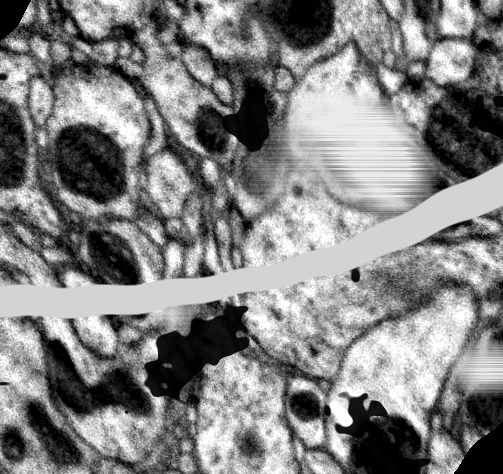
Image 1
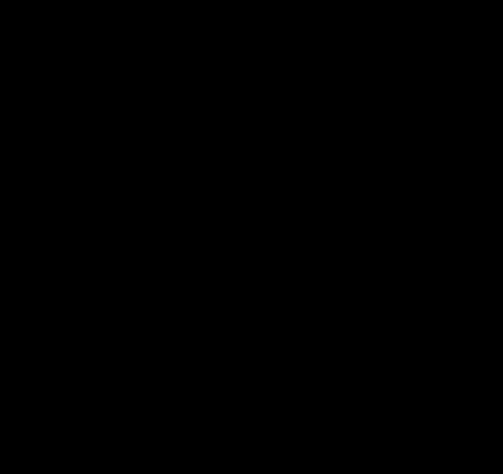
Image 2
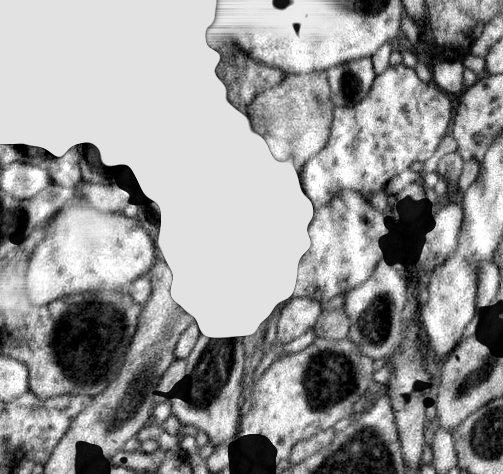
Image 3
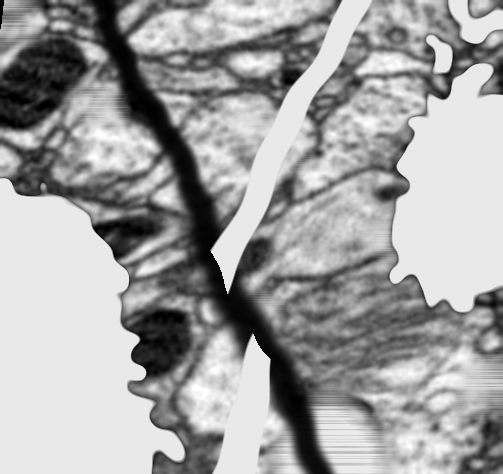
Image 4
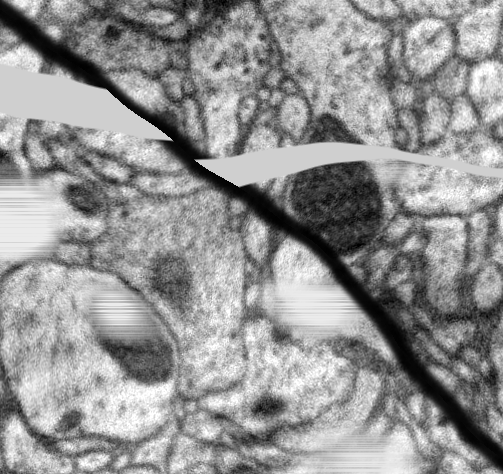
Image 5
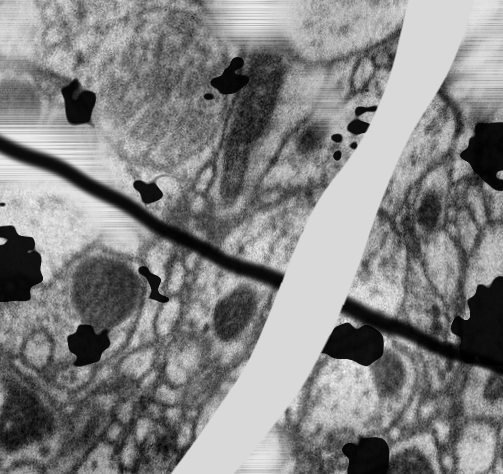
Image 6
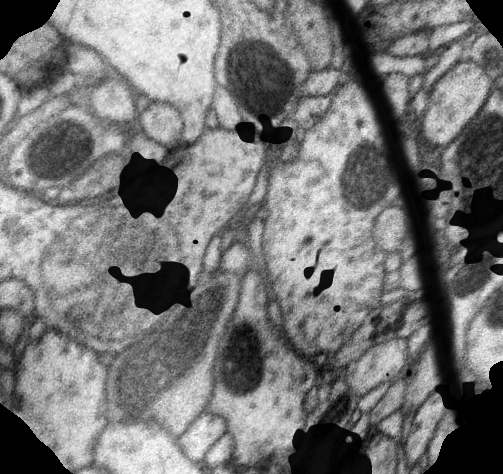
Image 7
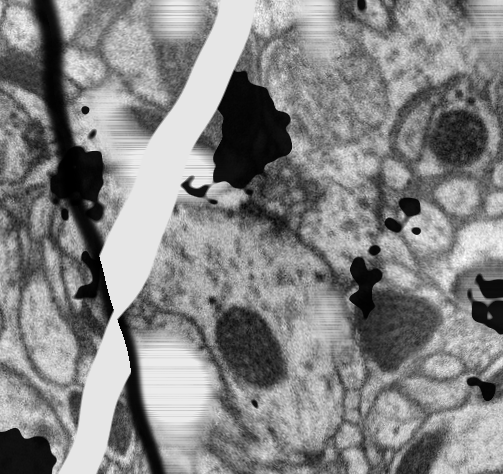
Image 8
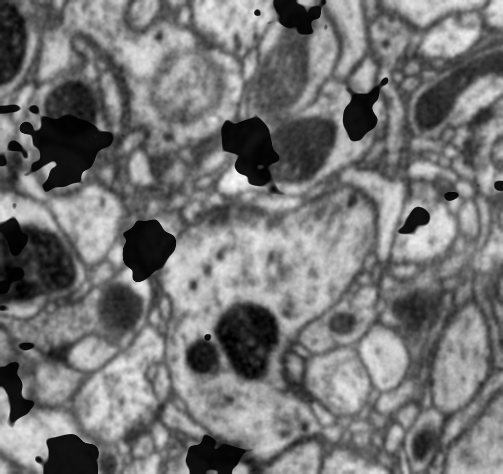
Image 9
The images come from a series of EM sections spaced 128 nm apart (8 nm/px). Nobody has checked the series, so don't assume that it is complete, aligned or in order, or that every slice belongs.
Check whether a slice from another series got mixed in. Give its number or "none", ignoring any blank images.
5

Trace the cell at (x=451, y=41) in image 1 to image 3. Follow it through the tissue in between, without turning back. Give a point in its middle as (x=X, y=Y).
(x=20, y=180)

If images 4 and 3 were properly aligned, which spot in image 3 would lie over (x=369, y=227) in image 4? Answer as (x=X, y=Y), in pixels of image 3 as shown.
(x=288, y=100)

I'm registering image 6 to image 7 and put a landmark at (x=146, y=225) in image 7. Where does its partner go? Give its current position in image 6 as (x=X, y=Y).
(x=133, y=139)

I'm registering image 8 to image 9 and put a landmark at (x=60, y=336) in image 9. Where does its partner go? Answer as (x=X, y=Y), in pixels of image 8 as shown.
(x=470, y=343)

